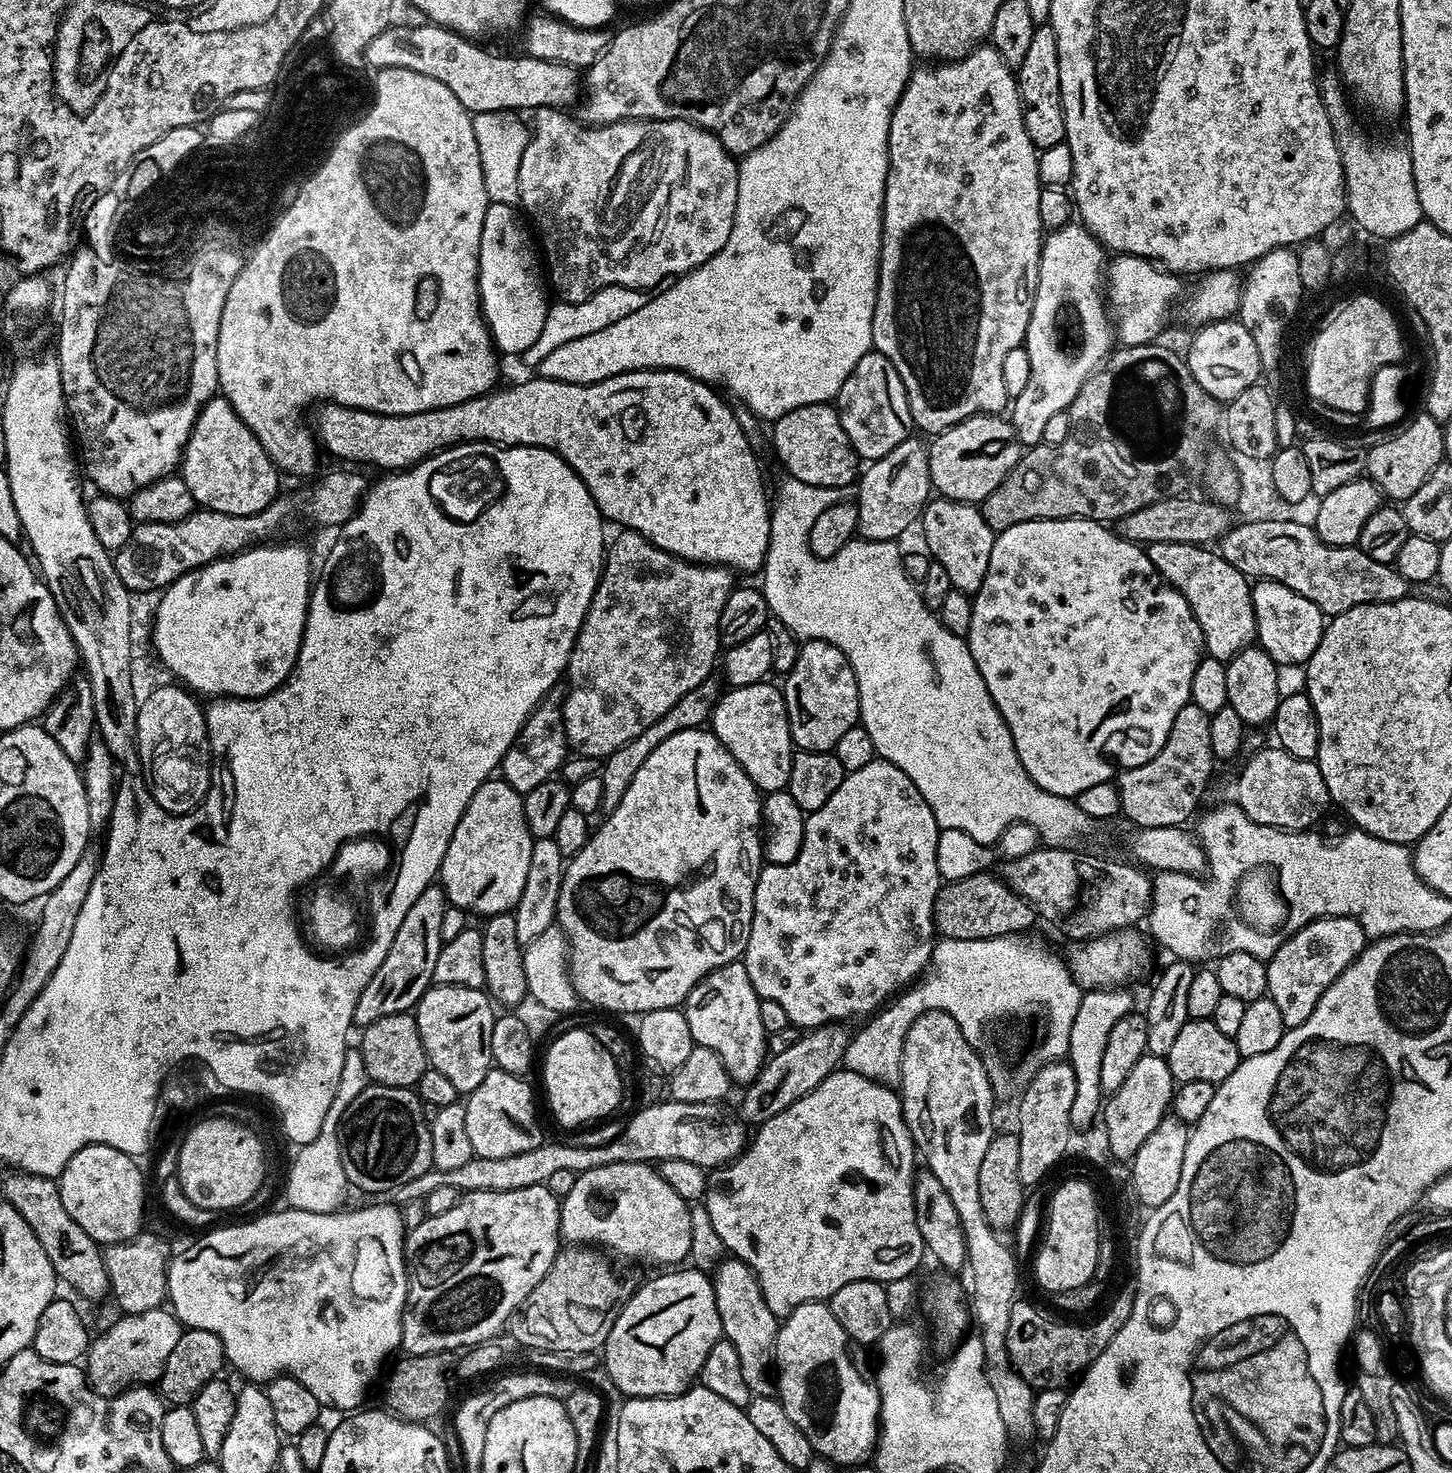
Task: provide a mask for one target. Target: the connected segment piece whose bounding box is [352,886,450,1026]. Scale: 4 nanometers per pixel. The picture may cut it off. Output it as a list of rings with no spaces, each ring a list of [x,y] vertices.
[[[433,886],[422,890],[410,910],[406,910],[406,919],[398,926],[394,942],[390,942],[390,954],[382,958],[382,966],[370,978],[370,986],[362,990],[358,1006],[354,1010],[353,1025],[367,1026],[386,1018],[386,1014],[398,1014],[415,1009],[427,988],[433,987],[434,962],[438,962],[442,938],[442,914],[450,907],[443,888]]]

